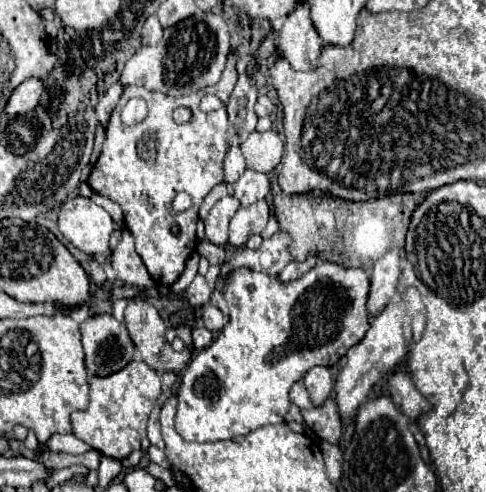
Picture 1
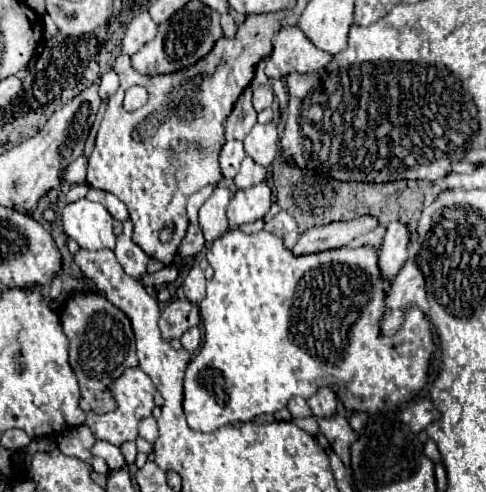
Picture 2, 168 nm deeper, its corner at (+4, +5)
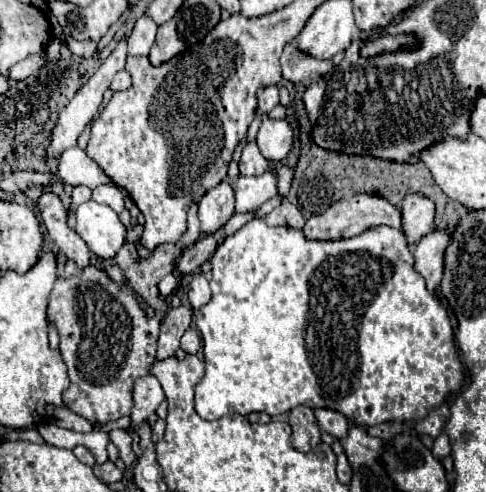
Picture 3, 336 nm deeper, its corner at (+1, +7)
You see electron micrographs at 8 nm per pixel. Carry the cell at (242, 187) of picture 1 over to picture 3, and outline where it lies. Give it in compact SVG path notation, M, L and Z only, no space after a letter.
M246 142L242 148L242 158L240 158L240 174L242 176L260 176L268 170L268 160L260 154L256 142Z

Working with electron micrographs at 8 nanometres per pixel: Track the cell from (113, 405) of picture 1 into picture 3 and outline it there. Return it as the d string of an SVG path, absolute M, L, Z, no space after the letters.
M146 376L146 378L136 380L136 384L134 384L134 408L130 414L136 430L150 414L156 412L156 408L160 406L162 400L164 400L164 392L162 392L160 382L154 376Z

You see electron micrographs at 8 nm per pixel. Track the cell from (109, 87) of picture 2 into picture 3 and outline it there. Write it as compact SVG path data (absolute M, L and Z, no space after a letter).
M120 70L120 72L114 76L110 88L112 88L112 90L126 90L130 84L132 84L132 82L130 82L130 74L128 74L126 70Z

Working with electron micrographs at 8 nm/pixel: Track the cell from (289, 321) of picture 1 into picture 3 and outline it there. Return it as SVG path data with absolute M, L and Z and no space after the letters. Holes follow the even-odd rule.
M254 218L240 232L228 236L214 256L212 256L212 300L194 312L194 324L202 334L204 342L204 362L206 374L196 386L196 412L206 420L216 420L226 414L250 414L250 412L266 412L268 416L278 416L290 412L292 408L304 404L308 408L330 408L344 414L350 424L370 428L384 422L420 422L432 410L436 410L450 394L460 392L464 384L464 364L460 362L454 330L448 310L436 292L428 292L424 278L414 268L414 256L406 242L402 230L390 226L374 226L364 230L354 238L342 240L308 240L302 230L290 226L266 226L264 220ZM306 338L314 338L314 358L310 356L310 348L306 346Z

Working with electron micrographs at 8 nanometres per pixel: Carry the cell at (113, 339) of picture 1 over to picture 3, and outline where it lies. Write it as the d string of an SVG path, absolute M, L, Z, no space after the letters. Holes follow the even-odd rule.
M192 204L187 212L187 228L176 244L156 246L148 258L140 258L136 244L142 236L142 226L128 228L128 236L118 254L108 264L120 266L126 276L124 286L114 284L106 270L98 266L76 266L66 262L48 296L48 322L52 322L60 334L60 354L68 368L70 386L64 390L62 400L68 410L86 418L90 424L106 424L130 414L134 400L134 382L150 374L150 366L156 358L156 342L160 334L160 322L168 312L168 302L158 292L158 282L176 268L176 258L184 248L190 248L200 236L200 224L196 216L198 206ZM138 298L154 310L150 316L138 302Z

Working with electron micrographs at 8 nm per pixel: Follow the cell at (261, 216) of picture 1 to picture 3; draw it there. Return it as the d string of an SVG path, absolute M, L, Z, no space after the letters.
M264 172L260 176L240 176L234 192L236 212L252 212L278 194L276 178L272 172Z

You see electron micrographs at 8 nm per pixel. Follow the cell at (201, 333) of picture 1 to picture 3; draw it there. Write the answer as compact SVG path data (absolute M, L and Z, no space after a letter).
M194 326L184 332L180 348L182 348L186 354L196 354L196 352L198 352L198 348L200 348L200 336L198 336L198 332L196 332Z

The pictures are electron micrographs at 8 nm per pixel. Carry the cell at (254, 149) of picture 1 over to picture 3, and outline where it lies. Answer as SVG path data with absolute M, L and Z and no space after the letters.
M264 118L256 136L258 148L266 160L284 160L294 144L294 130L286 120Z

